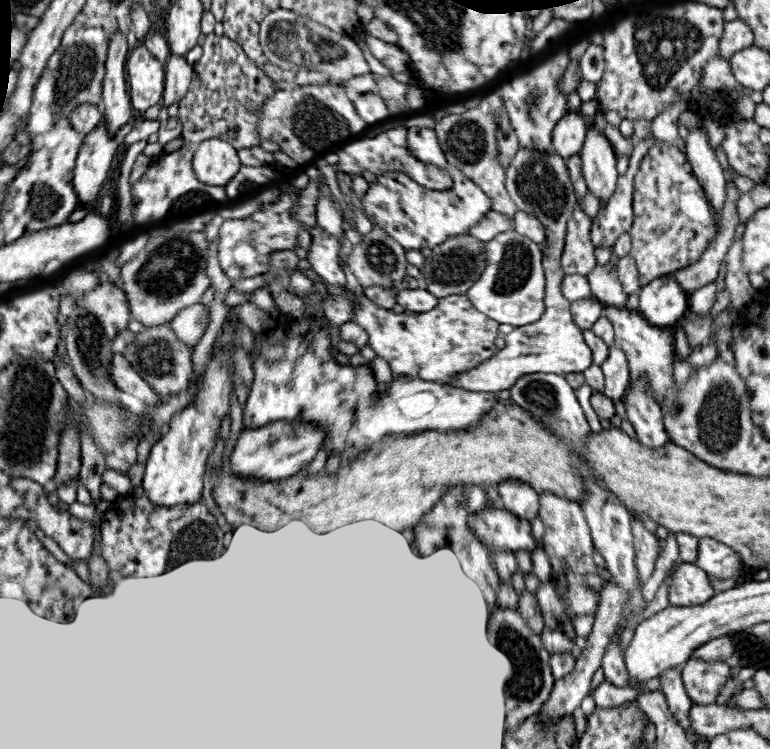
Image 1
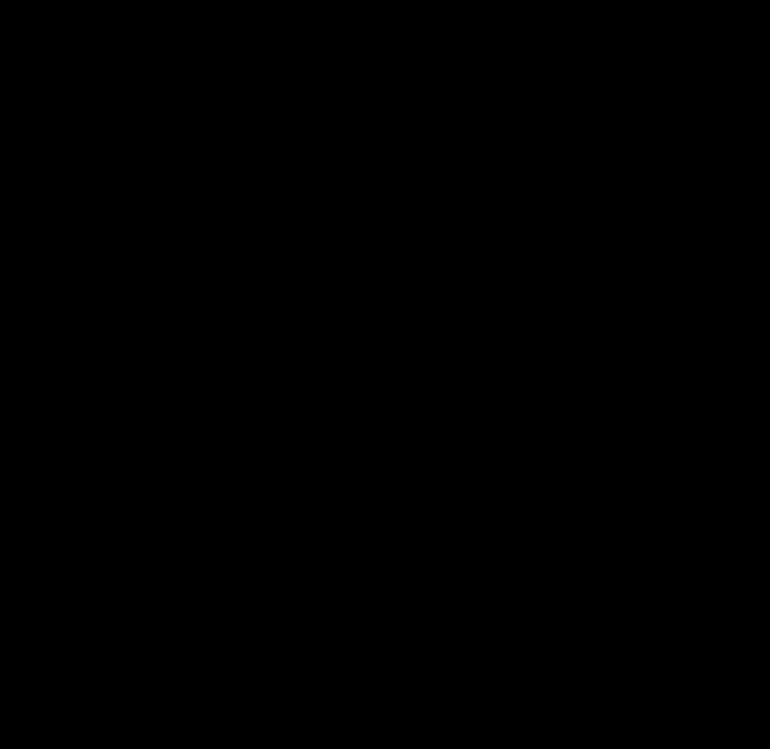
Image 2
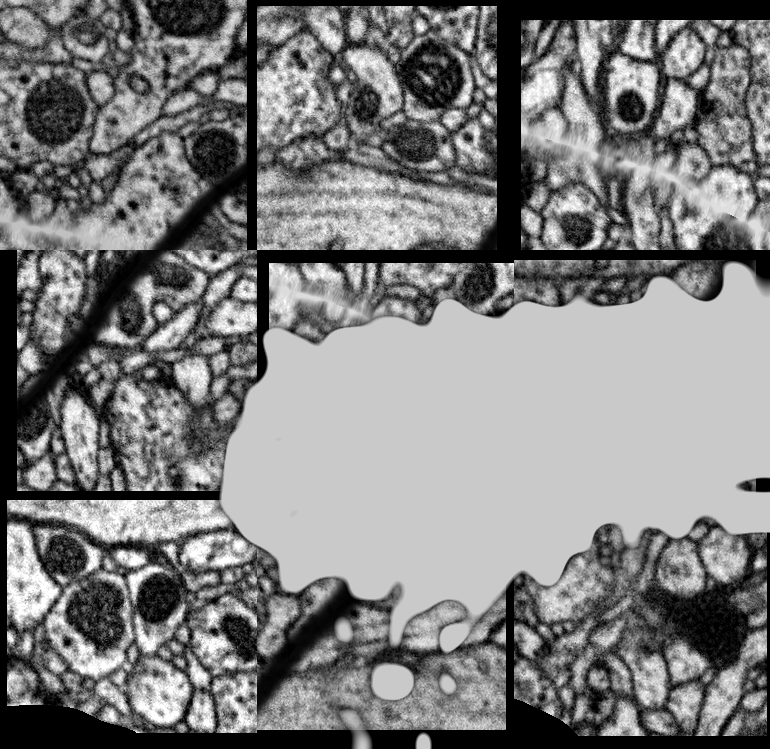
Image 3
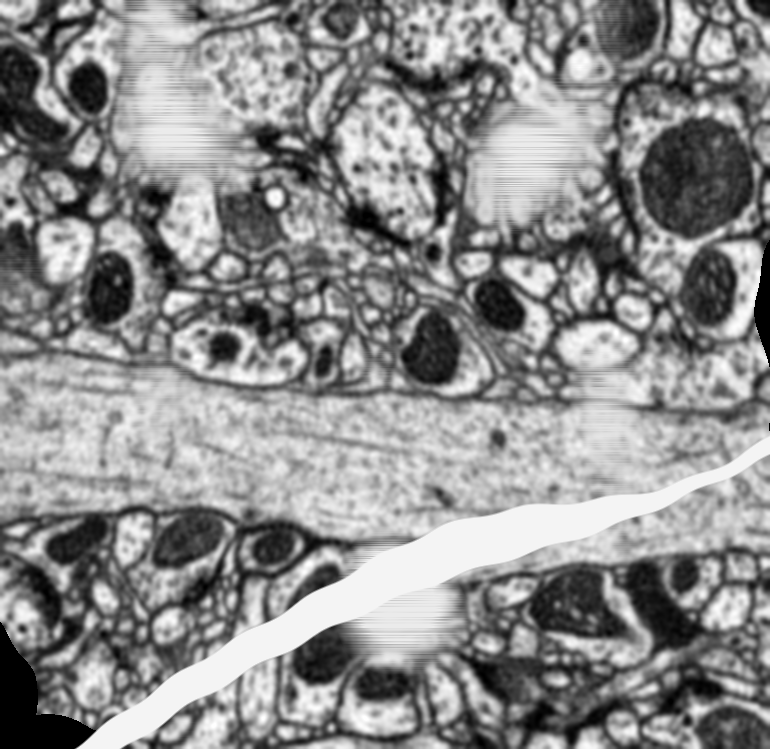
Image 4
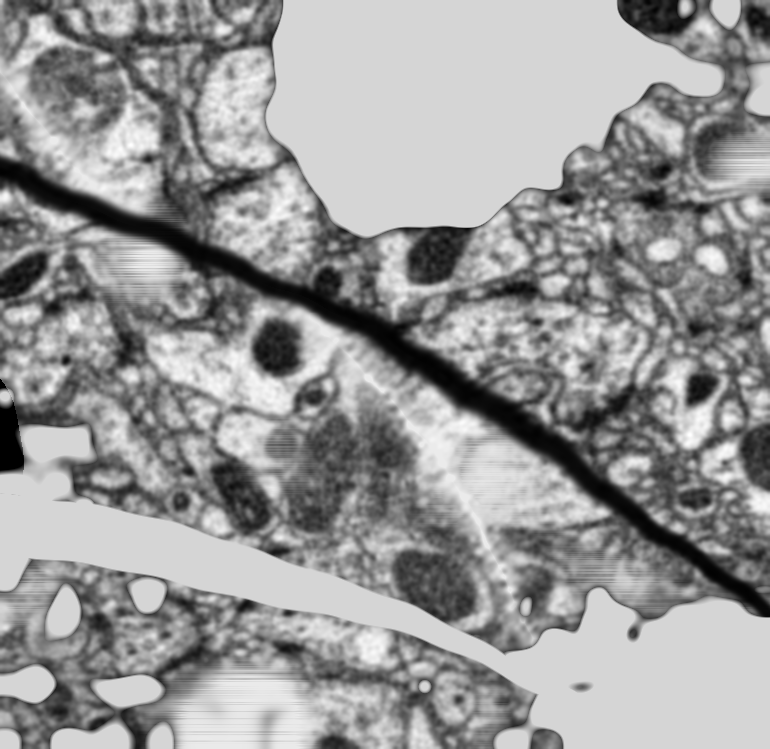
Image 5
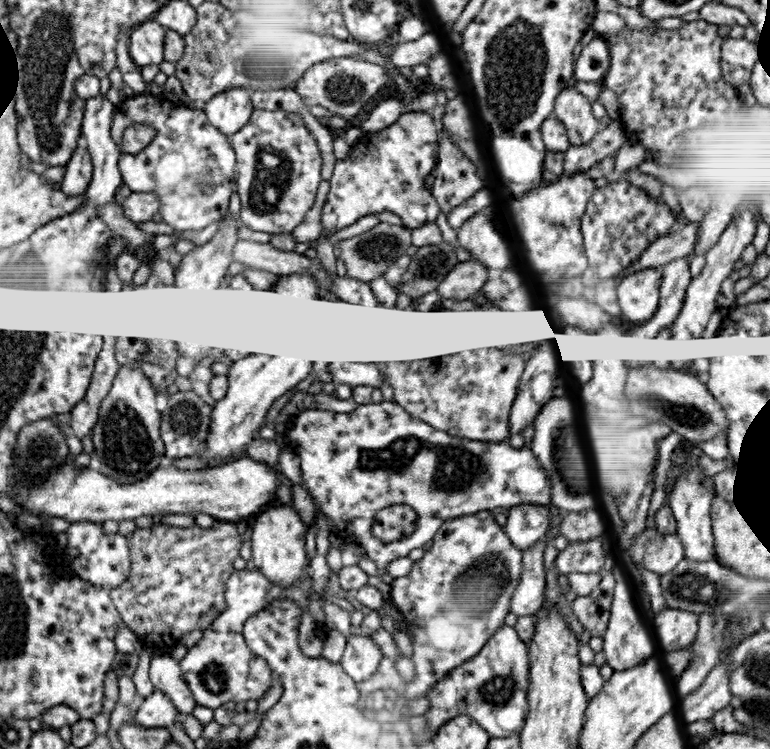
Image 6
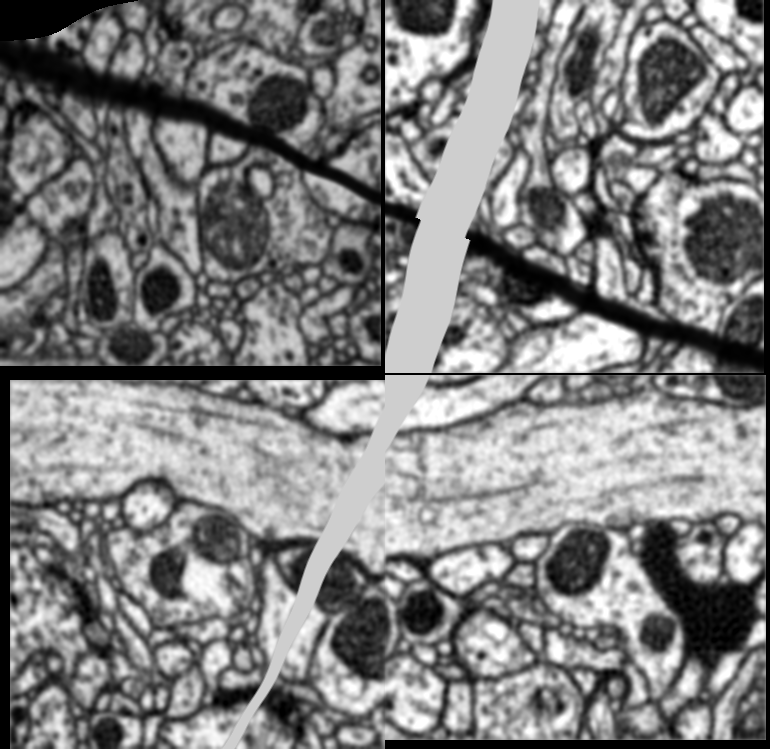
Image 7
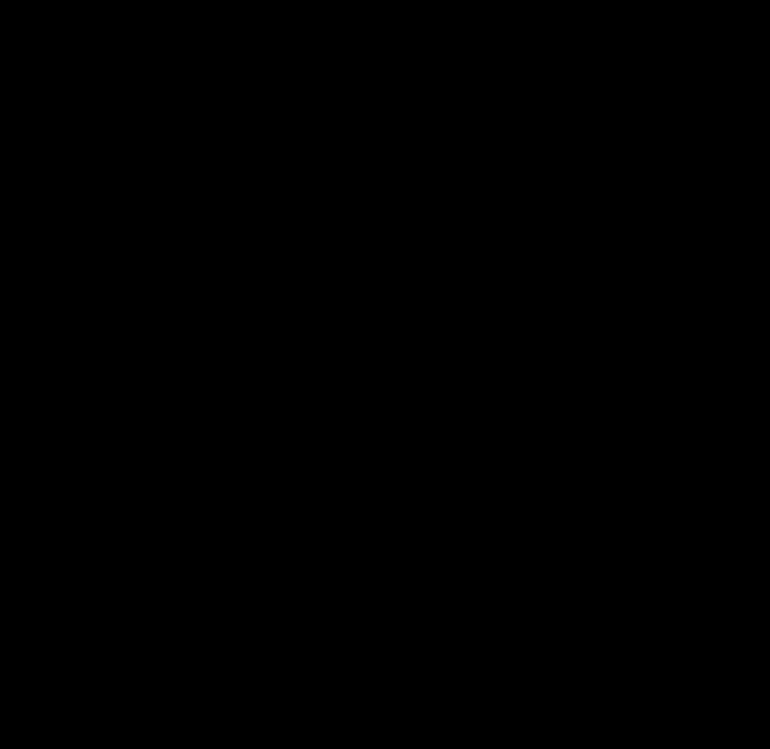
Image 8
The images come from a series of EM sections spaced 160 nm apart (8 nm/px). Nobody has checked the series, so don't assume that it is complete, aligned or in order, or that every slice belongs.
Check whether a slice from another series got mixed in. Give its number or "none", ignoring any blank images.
5

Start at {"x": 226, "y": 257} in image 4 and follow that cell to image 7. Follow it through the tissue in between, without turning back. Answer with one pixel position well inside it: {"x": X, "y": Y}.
{"x": 178, "y": 220}

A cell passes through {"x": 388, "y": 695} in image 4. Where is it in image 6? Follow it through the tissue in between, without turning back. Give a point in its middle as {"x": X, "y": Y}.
{"x": 461, "y": 741}

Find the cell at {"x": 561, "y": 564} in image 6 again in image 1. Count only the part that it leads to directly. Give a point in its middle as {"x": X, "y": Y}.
{"x": 501, "y": 527}

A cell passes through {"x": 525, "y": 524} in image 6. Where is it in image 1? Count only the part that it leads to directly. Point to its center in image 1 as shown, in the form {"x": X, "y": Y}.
{"x": 519, "y": 499}

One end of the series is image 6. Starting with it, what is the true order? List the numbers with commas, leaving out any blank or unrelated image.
6, 1, 3, 7, 4

